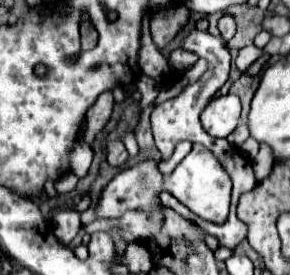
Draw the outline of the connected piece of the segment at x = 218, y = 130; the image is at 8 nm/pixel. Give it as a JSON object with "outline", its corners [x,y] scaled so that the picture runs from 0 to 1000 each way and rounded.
{"outline":[[[810,342],[734,356],[693,415],[700,465],[748,502],[783,502],[824,451],[831,378]]]}

